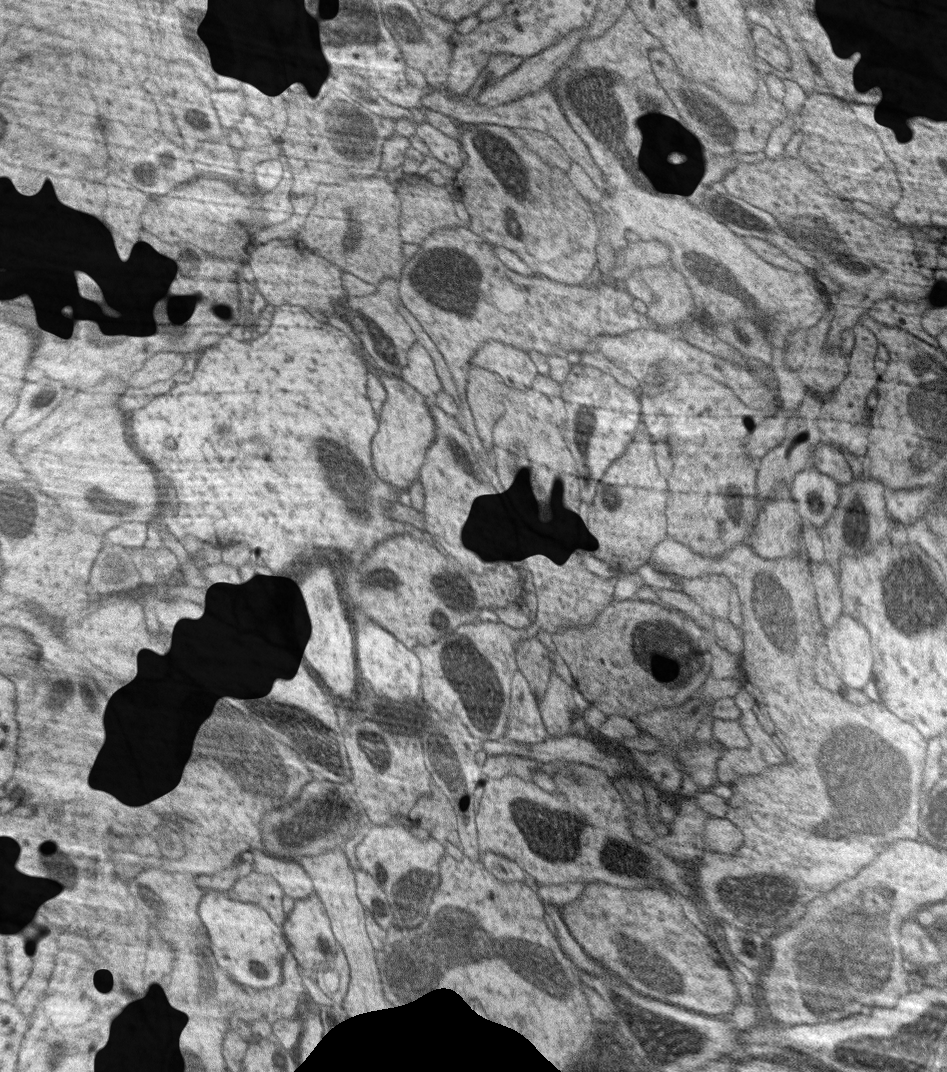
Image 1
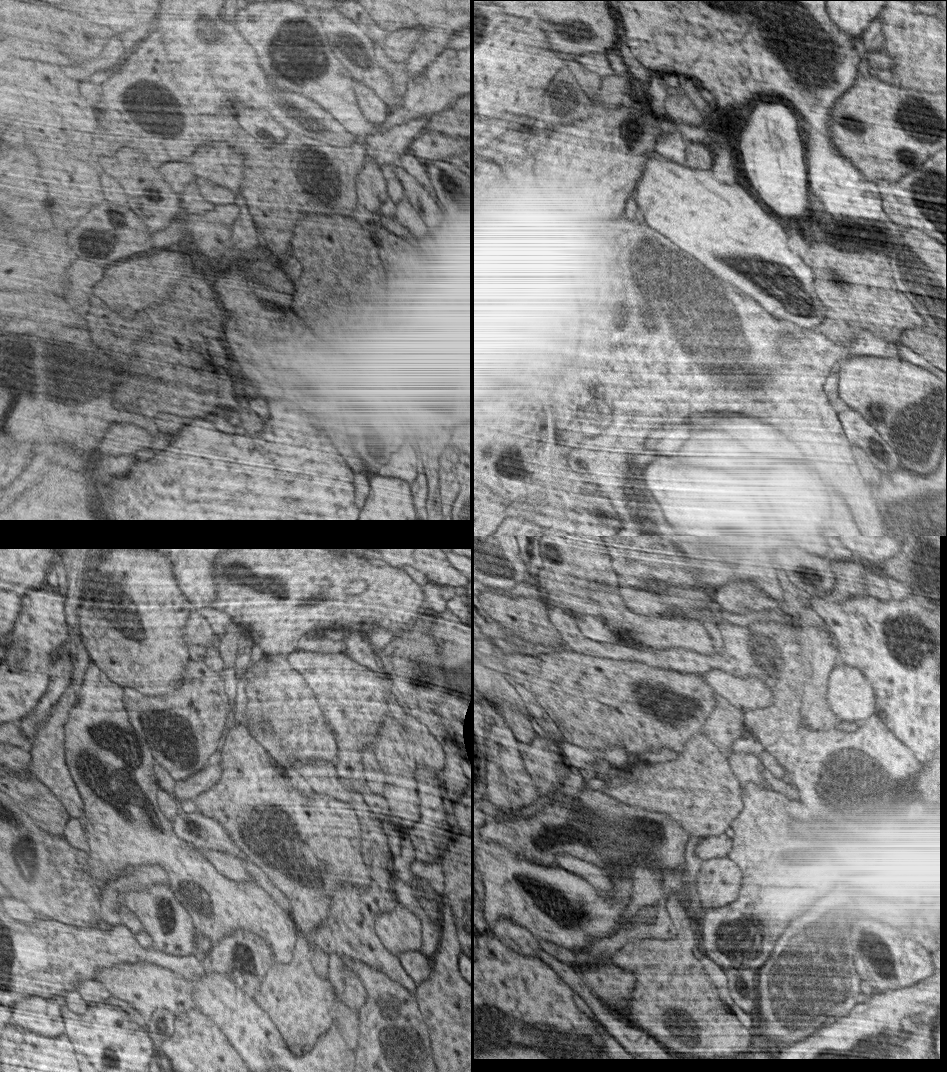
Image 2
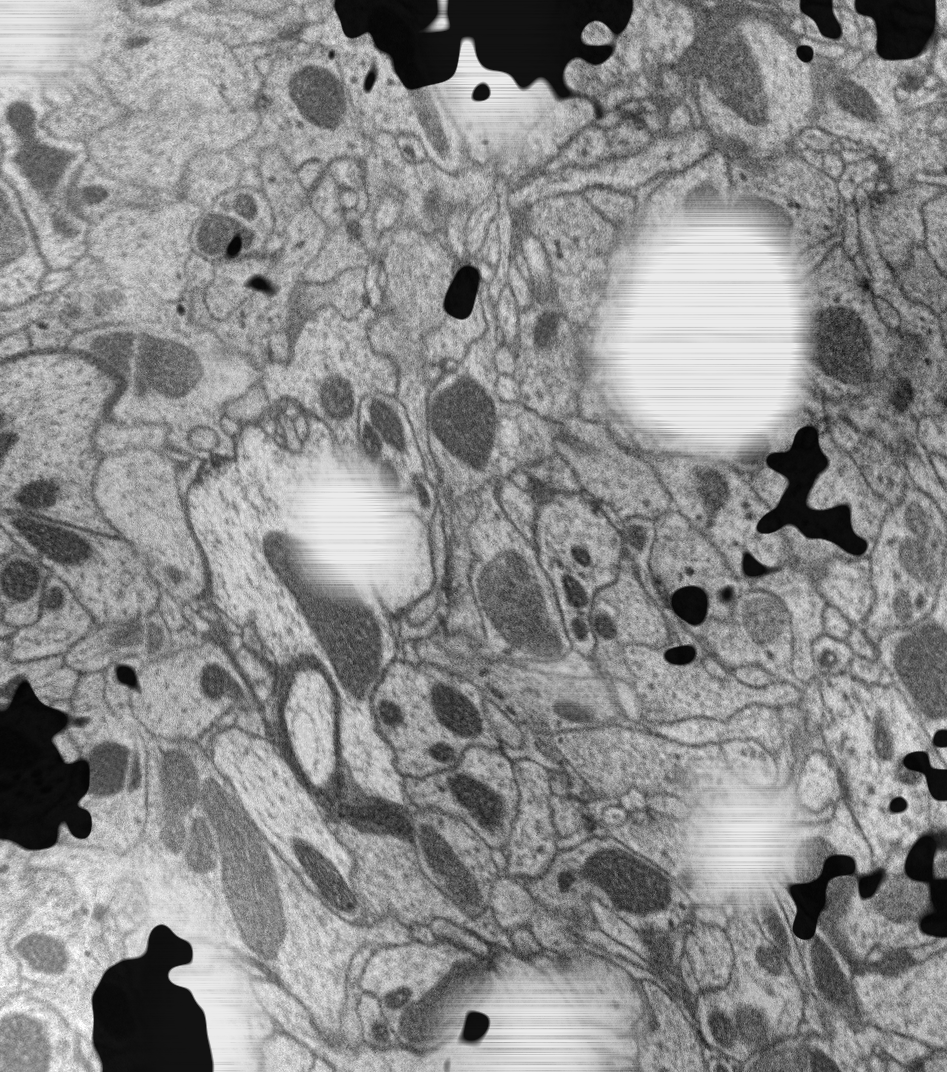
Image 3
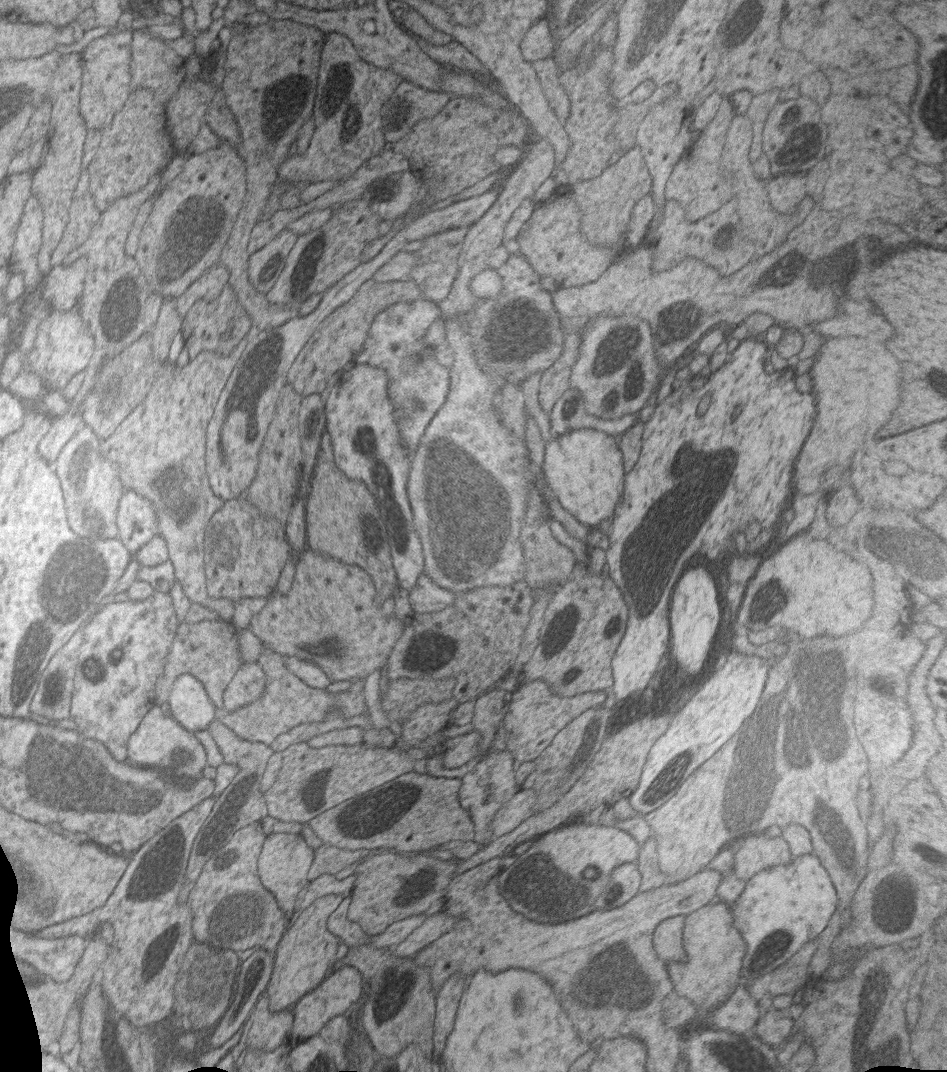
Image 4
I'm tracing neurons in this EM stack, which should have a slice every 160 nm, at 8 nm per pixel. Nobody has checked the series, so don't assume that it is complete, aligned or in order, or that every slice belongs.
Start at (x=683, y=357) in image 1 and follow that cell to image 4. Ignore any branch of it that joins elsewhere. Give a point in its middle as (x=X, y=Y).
(x=333, y=342)

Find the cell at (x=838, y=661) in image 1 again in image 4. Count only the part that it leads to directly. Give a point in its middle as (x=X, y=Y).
(x=192, y=707)

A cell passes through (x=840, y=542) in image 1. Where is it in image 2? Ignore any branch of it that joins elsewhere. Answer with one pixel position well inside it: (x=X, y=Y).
(x=848, y=576)

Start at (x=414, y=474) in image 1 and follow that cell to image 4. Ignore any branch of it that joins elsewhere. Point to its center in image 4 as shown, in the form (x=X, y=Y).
(x=585, y=473)

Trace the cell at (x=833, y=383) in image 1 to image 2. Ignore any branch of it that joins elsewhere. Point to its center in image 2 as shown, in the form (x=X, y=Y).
(x=304, y=1007)

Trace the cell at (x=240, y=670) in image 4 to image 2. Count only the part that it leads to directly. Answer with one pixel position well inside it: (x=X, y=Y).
(x=749, y=693)

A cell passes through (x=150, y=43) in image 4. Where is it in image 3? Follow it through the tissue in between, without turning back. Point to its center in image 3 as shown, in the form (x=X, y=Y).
(x=896, y=214)

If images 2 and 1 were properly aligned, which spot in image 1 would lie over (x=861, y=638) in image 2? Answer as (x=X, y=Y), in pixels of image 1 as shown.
(x=850, y=582)

